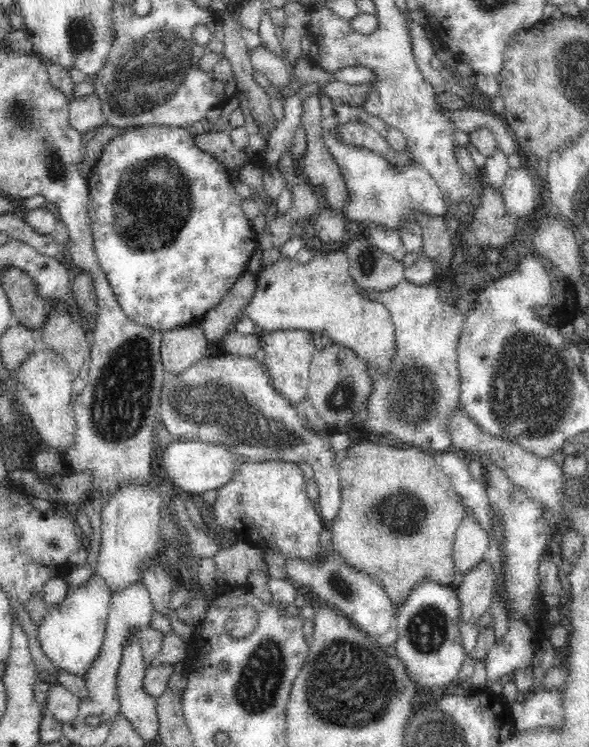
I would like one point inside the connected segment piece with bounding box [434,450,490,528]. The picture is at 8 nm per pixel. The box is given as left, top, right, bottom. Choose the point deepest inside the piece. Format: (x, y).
(474, 497)

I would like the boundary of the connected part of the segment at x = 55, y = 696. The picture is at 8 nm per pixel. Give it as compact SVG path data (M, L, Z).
M52 683L43 713L51 715L63 726L74 722L80 709L80 700L64 686Z

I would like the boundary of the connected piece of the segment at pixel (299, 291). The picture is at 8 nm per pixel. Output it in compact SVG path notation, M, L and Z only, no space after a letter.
M344 252L316 254L306 263L282 255L273 264L264 265L257 272L255 293L242 313L255 324L255 332L260 335L275 330L324 332L330 341L366 357L369 367L389 369L395 357L391 313L383 303L356 290Z

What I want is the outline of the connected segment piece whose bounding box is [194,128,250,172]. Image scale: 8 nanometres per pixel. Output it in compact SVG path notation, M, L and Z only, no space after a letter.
M230 128L196 135L194 141L200 149L213 154L229 172L238 171L250 162L246 151L237 149L231 141Z

